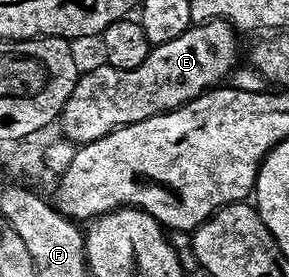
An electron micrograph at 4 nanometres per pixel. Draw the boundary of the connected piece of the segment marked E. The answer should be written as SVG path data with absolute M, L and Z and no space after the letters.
M203 21L189 26L179 39L171 39L171 43L163 43L150 48L147 59L134 69L116 69L110 65L99 67L90 73L82 73L77 78L75 87L67 99L59 118L59 125L65 128L64 140L72 141L78 146L91 143L111 131L121 129L124 125L139 123L143 119L151 119L160 113L166 113L186 105L200 93L220 86L221 81L232 74L237 61L238 30L227 21Z

